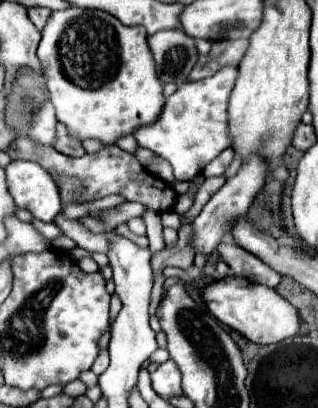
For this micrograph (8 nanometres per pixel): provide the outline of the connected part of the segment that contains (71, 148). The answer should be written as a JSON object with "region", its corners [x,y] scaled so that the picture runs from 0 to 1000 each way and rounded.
{"region":[[[179,301],[179,336],[173,336],[173,355],[167,360],[179,370],[192,370],[198,380],[217,380],[217,385],[255,385],[255,380],[267,380],[267,365],[255,360],[255,350],[230,346],[211,331],[204,306],[192,306],[192,301]]]}

